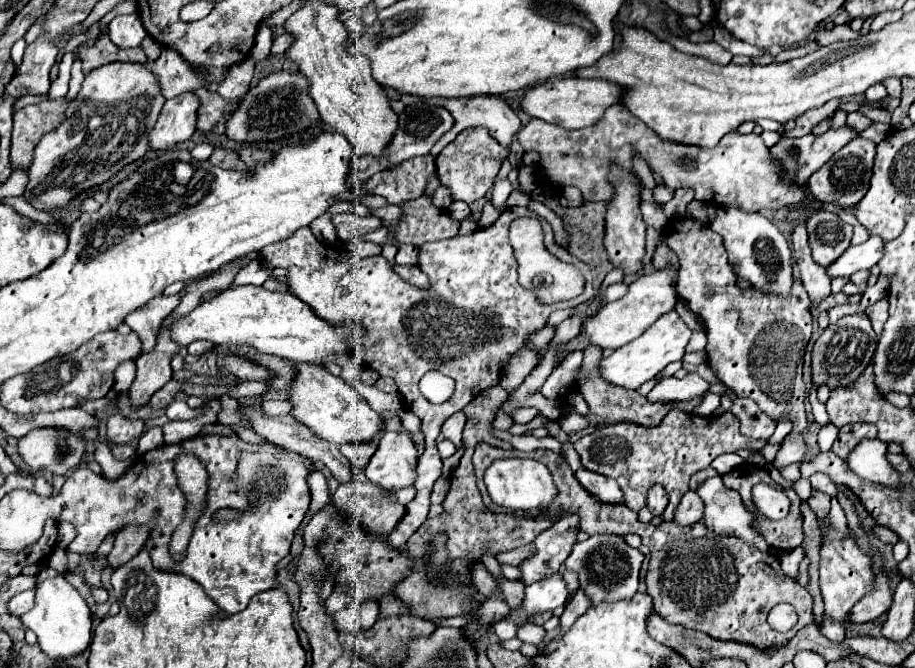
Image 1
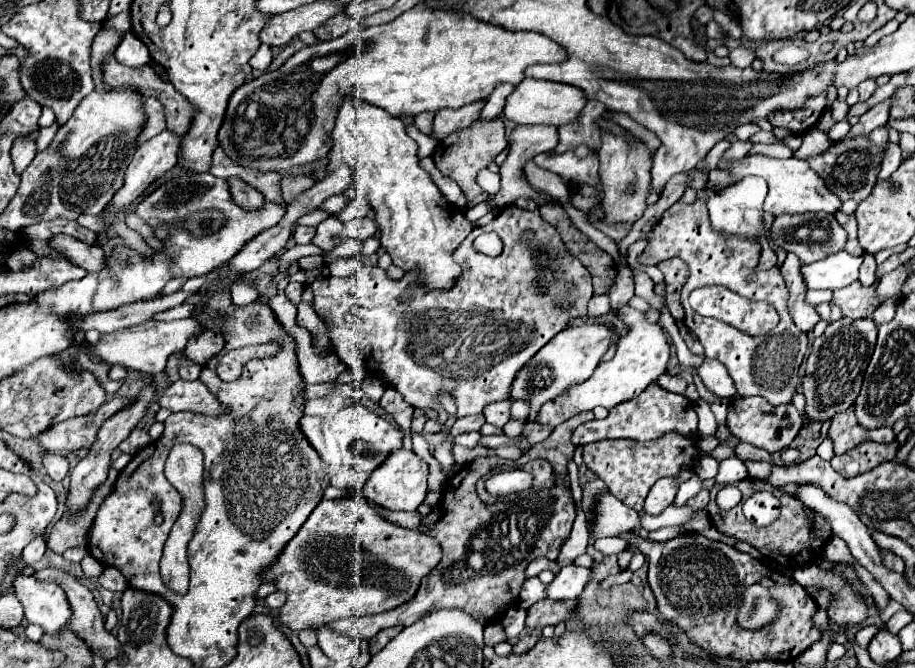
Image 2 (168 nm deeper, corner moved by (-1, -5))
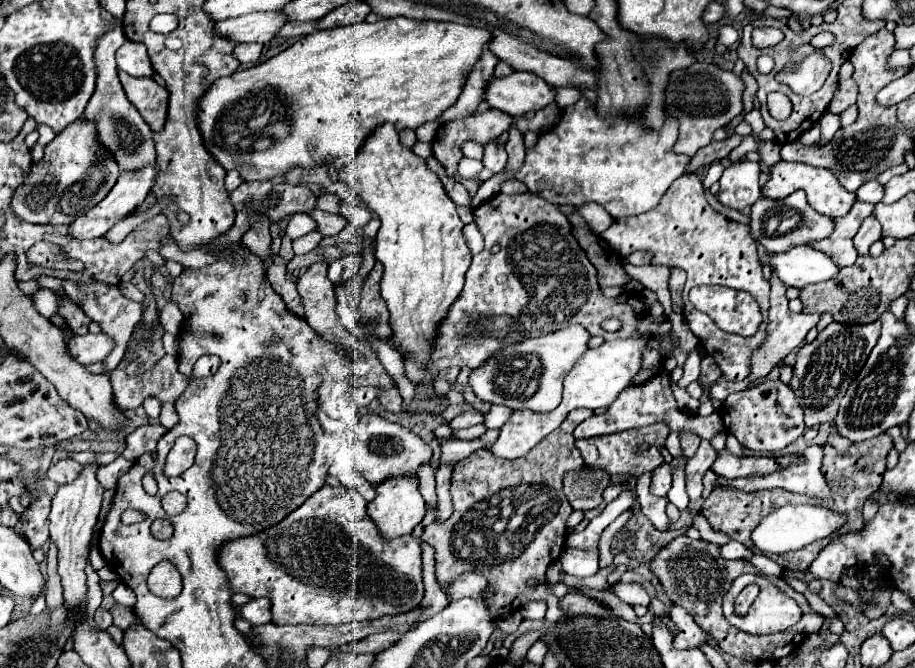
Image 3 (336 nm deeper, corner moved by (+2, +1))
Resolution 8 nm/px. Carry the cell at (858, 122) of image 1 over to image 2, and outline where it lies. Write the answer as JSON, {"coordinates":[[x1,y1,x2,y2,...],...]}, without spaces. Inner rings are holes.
{"coordinates":[[847,120,837,122,833,128,829,131,828,136,831,140,838,141,845,137,849,132,851,125]]}

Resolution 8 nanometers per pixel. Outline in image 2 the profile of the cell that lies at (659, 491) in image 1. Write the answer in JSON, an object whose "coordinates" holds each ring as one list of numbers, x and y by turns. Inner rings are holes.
{"coordinates":[[683,469,683,471,679,471,675,477,663,477,663,479,659,479,659,481,651,487,651,491,649,491,647,499,645,499,645,513,649,513,649,515,659,515,665,507,669,507,669,505,673,503,679,485,685,483,687,479,691,479,693,475,695,475,695,473,693,473,691,469]]}

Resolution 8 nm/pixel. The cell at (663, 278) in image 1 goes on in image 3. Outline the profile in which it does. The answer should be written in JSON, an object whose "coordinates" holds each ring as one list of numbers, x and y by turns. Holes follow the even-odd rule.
{"coordinates":[[568,325,538,339,510,343,492,359,488,359,482,367,472,371,470,385,478,399,494,405,552,411,562,401,564,377,568,375,568,369,572,369,572,365,576,365,576,361,588,351,590,337,592,335,582,325]]}

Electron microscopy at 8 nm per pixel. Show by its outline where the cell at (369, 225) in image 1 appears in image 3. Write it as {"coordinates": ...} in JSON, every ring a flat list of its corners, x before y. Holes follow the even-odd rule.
{"coordinates":[[354,205,346,211,346,219,348,219,348,225,352,225,354,229,362,229,372,219,372,213,366,207]]}

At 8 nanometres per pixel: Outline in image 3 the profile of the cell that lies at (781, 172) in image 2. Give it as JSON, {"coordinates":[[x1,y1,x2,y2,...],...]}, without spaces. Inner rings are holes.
{"coordinates":[[778,161,768,169,768,181,762,185,762,195,768,199,784,199,792,195,796,189,804,189,808,195,808,203,818,211,828,217,842,217,844,213,850,211,850,207,856,201,856,195,846,191,834,173,830,169,818,169,812,165,804,165,798,161]]}

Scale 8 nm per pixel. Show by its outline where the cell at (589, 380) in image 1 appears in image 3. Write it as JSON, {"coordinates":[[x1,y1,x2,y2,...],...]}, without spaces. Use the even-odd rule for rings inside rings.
{"coordinates":[[658,373,658,375,654,375,652,379,648,379,640,385,630,385,628,389,624,389,620,393,620,397,608,407,608,411,604,415,592,415,592,417,584,419,574,429,574,437,584,439,584,437,596,437,596,435,610,435,610,433,620,433,620,431,628,431,628,429,646,427,646,425,652,425,652,423,666,423,670,427,666,447,668,447,672,457,682,455,682,451,680,451,680,433,684,433,684,431,696,433,698,437,706,437,708,441,712,437,724,433,724,425,720,421,718,411,714,411,708,417,702,417,702,415,692,415,692,413,684,413,682,409,678,409,678,403,672,395,672,389,670,389,670,377]]}

